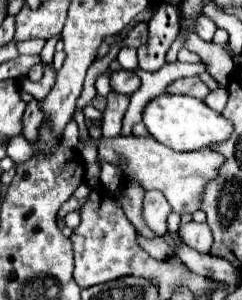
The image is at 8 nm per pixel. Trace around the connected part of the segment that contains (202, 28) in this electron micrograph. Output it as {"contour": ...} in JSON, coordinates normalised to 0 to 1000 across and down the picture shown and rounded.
{"contour":[[[826,53],[826,67],[810,73],[810,107],[835,133],[868,140],[884,127],[884,107],[893,107],[893,80],[860,60],[860,53]]]}

